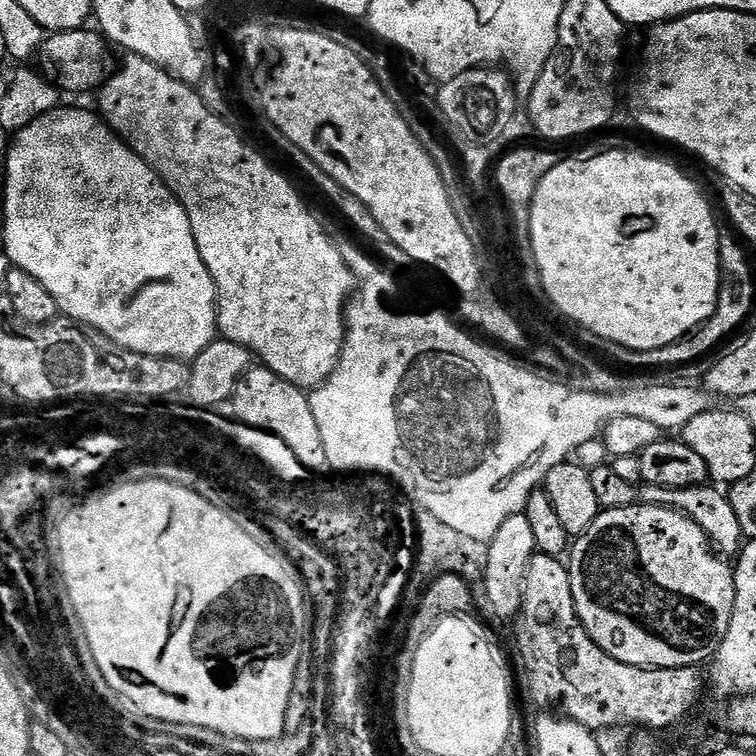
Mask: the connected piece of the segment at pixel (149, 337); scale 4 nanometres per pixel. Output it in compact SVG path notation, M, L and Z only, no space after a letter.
M61 106L52 112L42 114L42 118L30 122L30 126L26 126L11 137L8 146L6 170L2 173L2 180L4 180L4 252L8 255L9 261L7 263L11 267L26 270L26 274L30 274L30 278L38 278L38 282L42 282L42 286L46 286L46 290L50 290L50 295L53 296L54 302L58 302L61 313L67 319L75 320L77 324L83 326L85 329L91 330L93 333L101 332L106 339L113 340L117 344L115 346L117 349L125 352L137 352L143 356L164 356L167 360L192 362L196 359L196 356L202 354L210 346L213 340L217 339L218 329L216 326L216 287L210 278L210 270L206 270L206 262L202 262L202 258L198 254L198 246L194 242L194 230L190 230L190 218L186 214L186 210L178 202L175 194L164 185L164 180L160 175L135 150L129 148L127 143L121 137L117 136L95 111L92 112L87 112L84 108L67 108L67 106Z

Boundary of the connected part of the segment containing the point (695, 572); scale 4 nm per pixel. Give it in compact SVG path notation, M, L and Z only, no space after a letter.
M639 502L625 508L605 508L582 535L575 537L570 548L571 556L572 560L567 561L567 566L576 613L588 637L602 650L606 650L610 658L618 658L618 662L626 662L639 668L691 668L703 665L703 660L711 661L715 657L722 638L726 638L730 630L730 618L736 605L736 573L733 565L714 551L708 542L707 534L702 530L702 526L698 526L698 522L682 515L681 512Z

